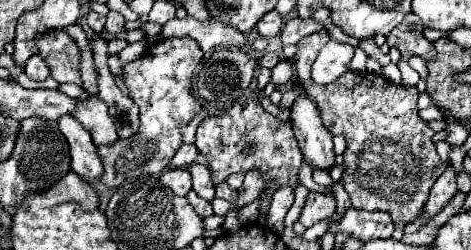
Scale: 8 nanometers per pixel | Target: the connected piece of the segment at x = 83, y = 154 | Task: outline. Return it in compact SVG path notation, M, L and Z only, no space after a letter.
M65 114L59 118L59 128L69 142L71 154L71 170L87 184L93 184L103 174L103 162L97 154L97 146L93 144L89 132L73 120L73 116Z

